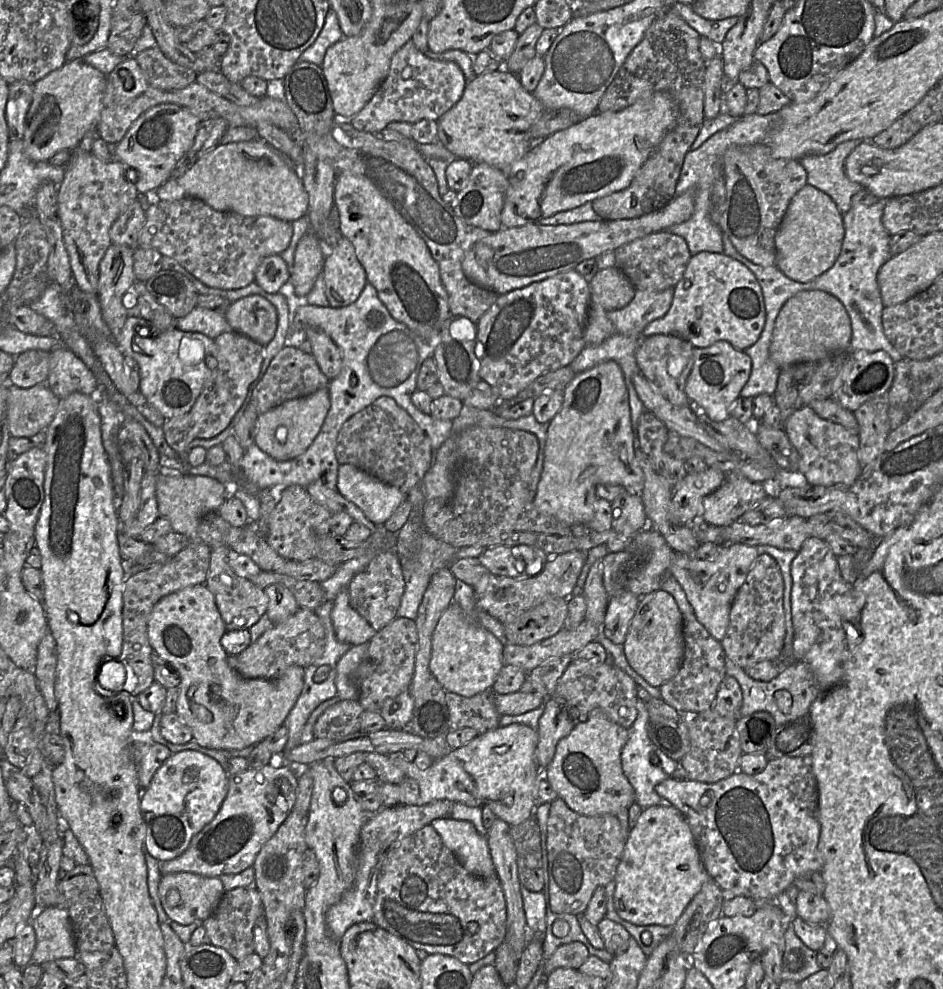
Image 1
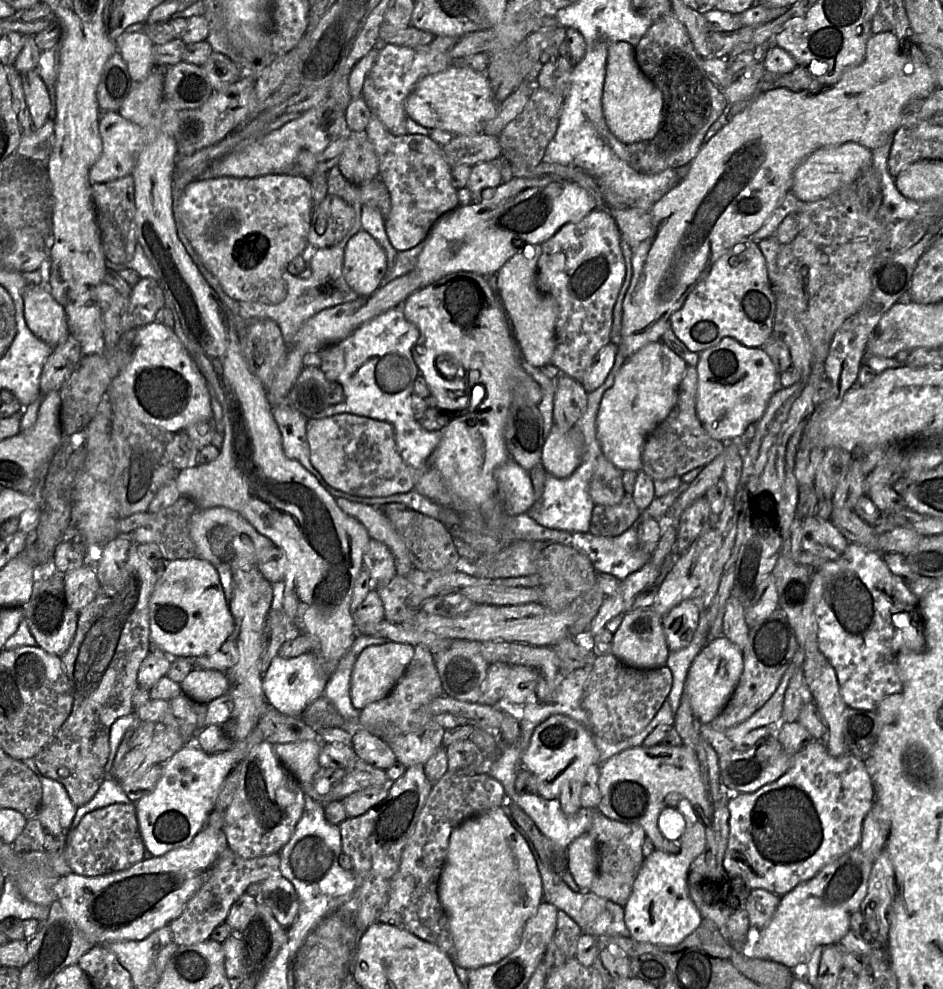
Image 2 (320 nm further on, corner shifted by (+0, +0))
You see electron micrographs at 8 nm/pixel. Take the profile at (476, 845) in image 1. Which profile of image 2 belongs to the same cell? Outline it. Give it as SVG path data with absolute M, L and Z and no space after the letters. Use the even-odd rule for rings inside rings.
M502 807L470 818L453 830L438 896L454 944L454 964L473 970L501 961L520 944L528 919L543 902L535 856Z

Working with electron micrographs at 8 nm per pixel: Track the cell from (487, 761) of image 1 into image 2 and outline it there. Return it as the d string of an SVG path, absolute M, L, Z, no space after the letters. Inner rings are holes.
M559 714L550 716L535 728L529 746L521 756L521 764L536 778L536 795L546 800L558 798L562 786L569 780L586 784L589 769L599 763L600 754L591 728Z

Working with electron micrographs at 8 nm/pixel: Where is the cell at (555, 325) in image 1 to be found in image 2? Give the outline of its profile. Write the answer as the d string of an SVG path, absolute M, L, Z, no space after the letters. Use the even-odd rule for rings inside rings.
M598 208L593 209L580 221L564 225L549 240L541 244L541 253L537 261L536 283L539 290L543 294L553 297L557 301L559 306L559 314L555 327L556 346L551 359L551 365L558 367L561 374L567 375L575 379L576 381L582 383L588 371L590 370L594 357L603 347L605 347L610 343L611 325L613 320L613 308L617 296L619 294L619 291L621 289L624 276L625 276L625 262L621 248L621 233L610 212L608 212L605 209L598 209Z

